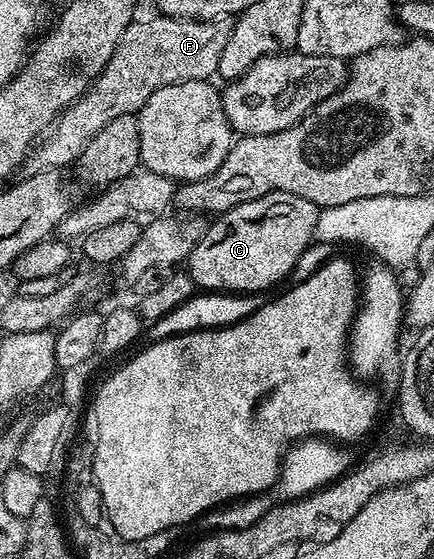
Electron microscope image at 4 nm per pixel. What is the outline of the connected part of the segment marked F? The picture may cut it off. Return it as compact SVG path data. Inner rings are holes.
M154 16L154 20L146 24L134 22L123 30L123 38L119 38L115 54L99 78L57 117L51 131L26 159L23 165L25 176L65 170L68 164L69 167L76 165L83 150L87 150L87 142L91 142L107 122L140 112L155 90L175 82L209 80L216 73L219 54L229 37L231 24L228 19L175 20L172 16Z

